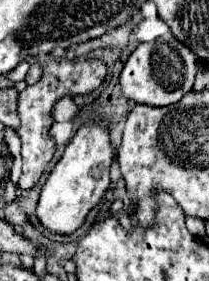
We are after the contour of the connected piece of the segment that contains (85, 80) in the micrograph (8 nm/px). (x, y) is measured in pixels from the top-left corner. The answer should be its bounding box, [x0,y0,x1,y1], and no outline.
[17,59,107,189]

